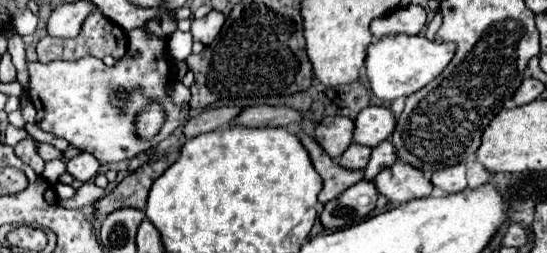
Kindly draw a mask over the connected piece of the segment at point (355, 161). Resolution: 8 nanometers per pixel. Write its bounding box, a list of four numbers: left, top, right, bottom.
[339,143,371,169]

